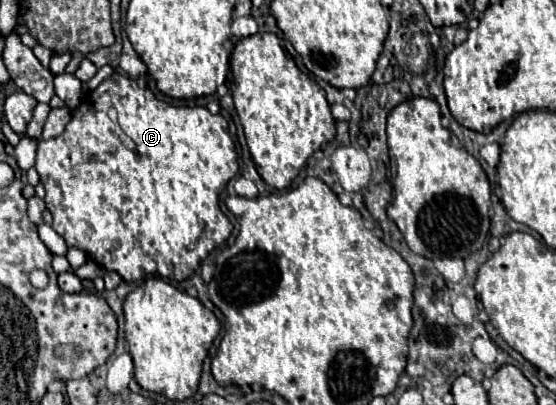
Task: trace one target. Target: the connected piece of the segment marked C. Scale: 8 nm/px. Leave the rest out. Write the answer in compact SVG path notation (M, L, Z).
M113 72L91 94L87 94L87 98L79 104L79 108L73 110L71 122L67 124L63 134L49 138L49 140L39 140L35 170L39 172L41 182L45 184L45 204L53 216L51 226L55 228L55 232L65 238L67 246L77 246L77 248L85 250L99 266L103 266L105 270L115 270L117 274L121 274L121 278L125 282L137 282L147 276L165 276L169 280L181 282L181 280L189 278L197 270L201 260L207 258L207 254L215 246L223 244L231 236L231 230L233 230L233 224L219 208L219 192L227 186L227 182L239 170L235 142L227 130L227 120L221 114L211 114L203 106L193 106L193 108L191 106L173 106L169 102L157 100L149 88L137 86L135 80L131 80L119 72Z

